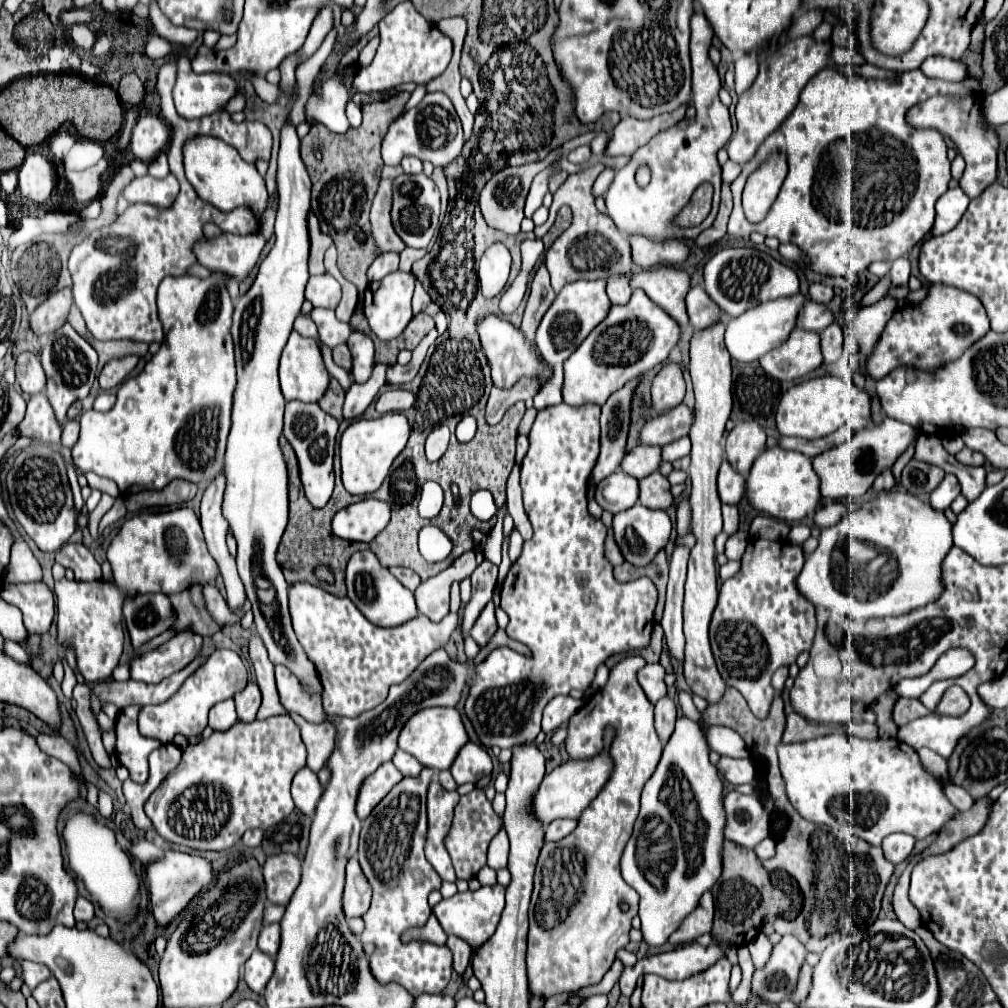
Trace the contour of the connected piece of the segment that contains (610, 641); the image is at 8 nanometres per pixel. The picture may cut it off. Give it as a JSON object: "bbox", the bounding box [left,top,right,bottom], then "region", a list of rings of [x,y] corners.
{"bbox":[465,403,657,749],"region":[[[567,403],[545,407],[537,413],[529,433],[531,447],[521,465],[521,489],[525,511],[533,525],[533,537],[525,541],[521,557],[507,573],[501,587],[501,607],[509,615],[507,635],[527,645],[531,657],[519,655],[508,647],[498,647],[475,667],[475,679],[465,699],[465,713],[485,747],[513,749],[523,743],[533,743],[541,731],[541,713],[555,695],[569,695],[573,689],[587,691],[597,667],[611,655],[641,651],[651,641],[657,587],[649,577],[627,583],[619,583],[613,577],[613,565],[605,557],[607,527],[587,509],[587,483],[599,459],[599,415],[601,407],[597,403],[585,403],[583,407],[571,407]]]}

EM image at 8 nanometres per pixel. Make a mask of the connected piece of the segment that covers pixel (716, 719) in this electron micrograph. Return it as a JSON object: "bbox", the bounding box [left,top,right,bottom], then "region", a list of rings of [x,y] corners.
{"bbox":[703,689,785,789],"region":[[[727,689],[725,697],[715,703],[715,705],[709,705],[707,711],[703,713],[703,721],[707,725],[725,725],[725,727],[733,727],[743,739],[745,743],[755,743],[753,751],[761,757],[767,759],[767,787],[769,789],[783,789],[783,777],[781,777],[781,771],[779,771],[779,757],[777,757],[777,745],[781,743],[781,737],[783,737],[783,731],[785,731],[785,705],[783,705],[783,699],[777,697],[773,701],[773,707],[771,707],[771,713],[767,719],[757,719],[751,709],[747,707],[747,701],[743,699],[743,695],[739,695],[739,691],[735,689]]]}

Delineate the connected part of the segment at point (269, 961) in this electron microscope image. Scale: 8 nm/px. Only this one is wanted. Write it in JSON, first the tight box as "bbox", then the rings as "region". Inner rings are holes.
{"bbox":[245,951,275,993],"region":[[[255,951],[245,963],[245,981],[255,991],[261,993],[275,973],[275,959],[263,951]]]}

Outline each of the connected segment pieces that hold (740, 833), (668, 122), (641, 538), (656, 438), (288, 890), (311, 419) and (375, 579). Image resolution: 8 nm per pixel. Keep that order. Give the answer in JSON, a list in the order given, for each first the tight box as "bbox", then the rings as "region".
[{"bbox":[723,791,769,849],"region":[[[731,791],[723,799],[727,811],[725,837],[743,847],[753,849],[769,837],[769,813],[757,795]]]},{"bbox":[605,107,685,157],"region":[[[681,107],[673,113],[663,113],[659,117],[649,119],[649,121],[641,121],[635,117],[623,117],[611,133],[611,143],[607,143],[605,155],[611,155],[611,157],[633,155],[651,137],[655,137],[659,131],[673,127],[683,117],[685,117],[685,107]]]},{"bbox":[613,503,671,567],"region":[[[637,503],[635,507],[615,515],[613,533],[615,533],[615,541],[617,541],[625,561],[629,561],[631,565],[645,567],[645,565],[649,565],[653,561],[657,551],[667,545],[669,535],[671,535],[671,519],[669,519],[669,515],[665,511],[653,511],[653,509],[643,507],[643,505]]]},{"bbox":[641,403,695,447],"region":[[[681,403],[679,407],[647,421],[645,427],[641,429],[641,443],[663,447],[663,445],[667,445],[675,439],[681,439],[681,437],[689,435],[693,413],[695,411],[691,407]]]},{"bbox":[263,853,301,905],"region":[[[291,853],[271,855],[263,865],[267,899],[275,905],[287,905],[301,881],[301,863]]]},{"bbox":[283,401,339,507],"region":[[[289,401],[285,407],[283,435],[289,439],[289,443],[297,453],[303,489],[313,507],[323,507],[333,491],[333,447],[335,447],[337,429],[339,421],[327,415],[317,403]]]},{"bbox":[347,551,419,627],"region":[[[357,551],[351,555],[347,565],[347,595],[357,605],[357,609],[379,627],[399,627],[419,615],[415,595],[407,591],[389,569],[381,567],[377,557],[371,551]]]}]

